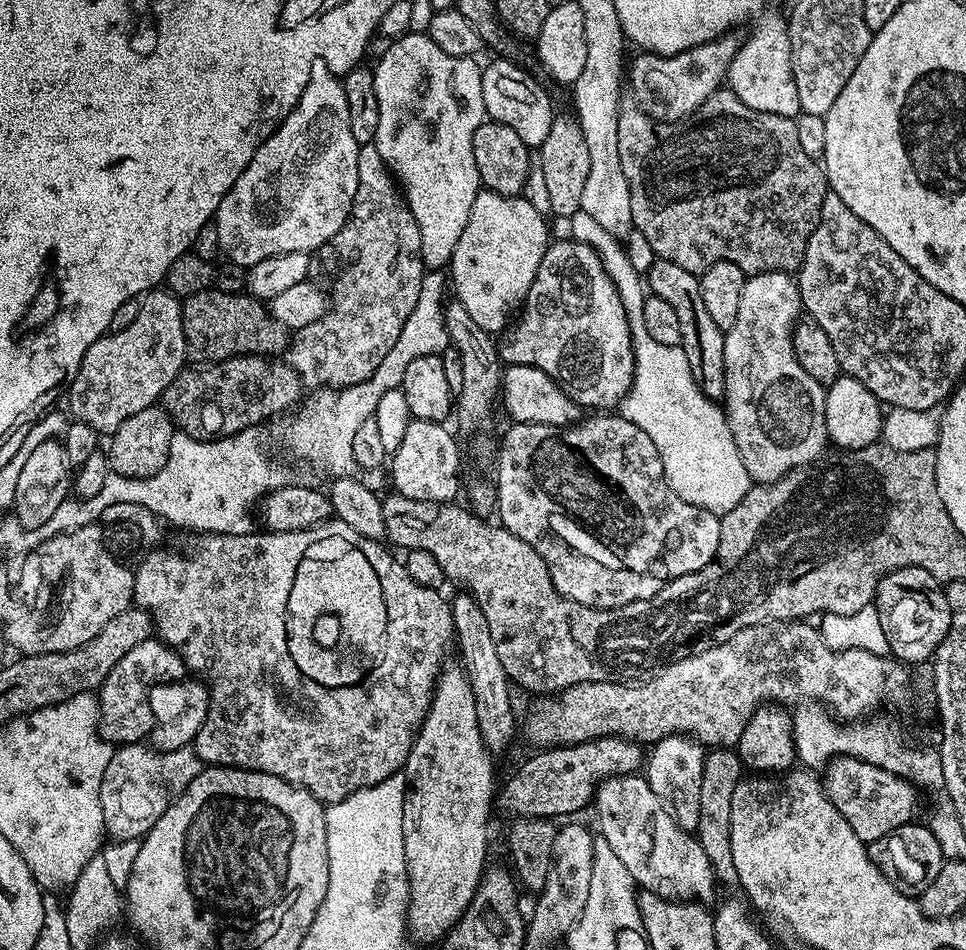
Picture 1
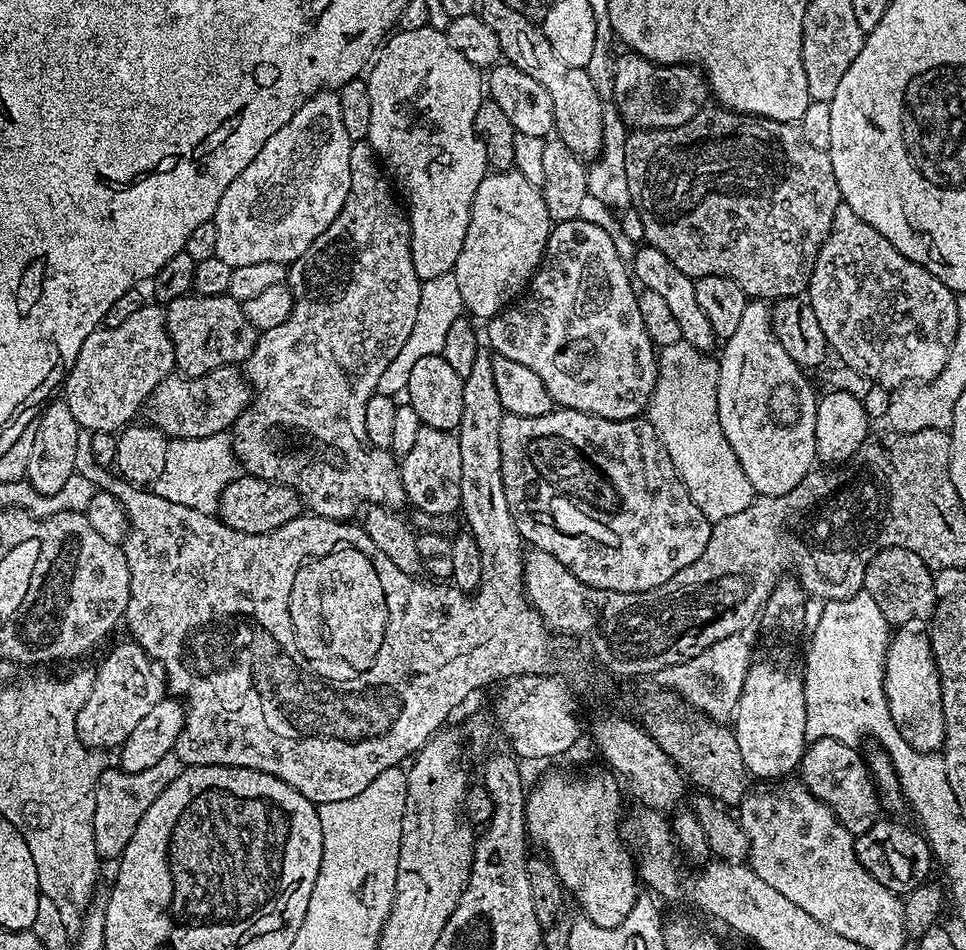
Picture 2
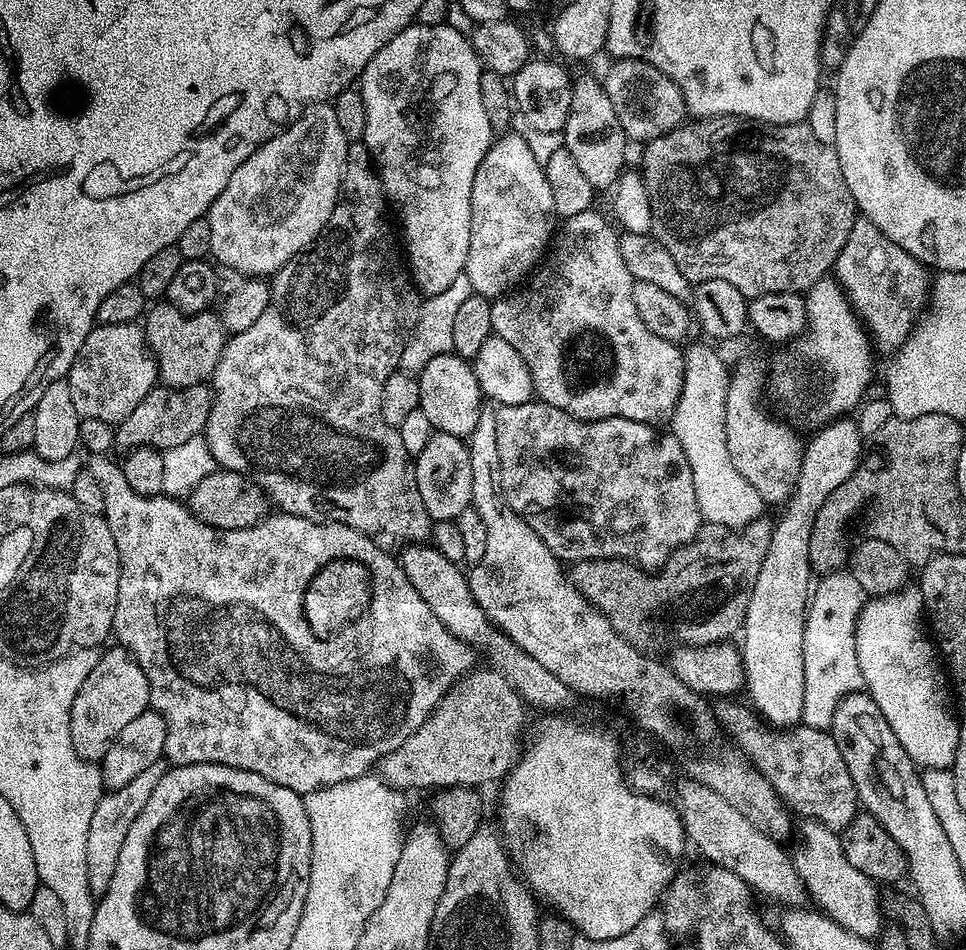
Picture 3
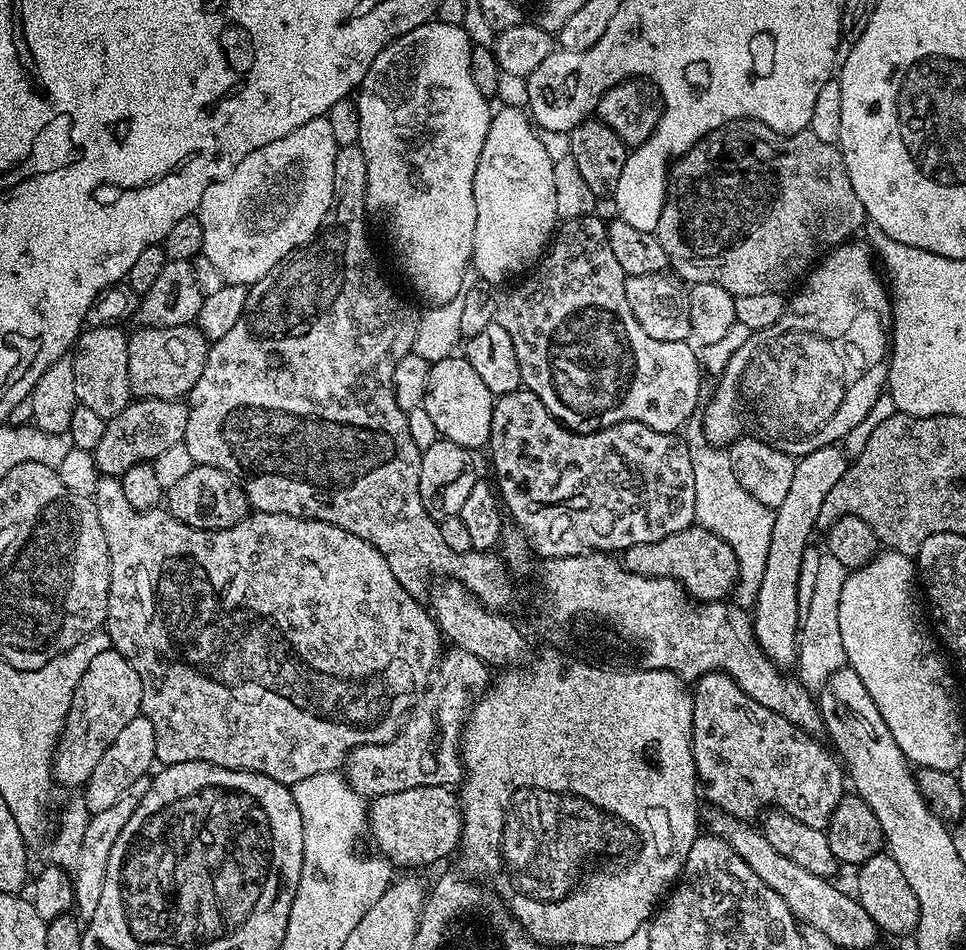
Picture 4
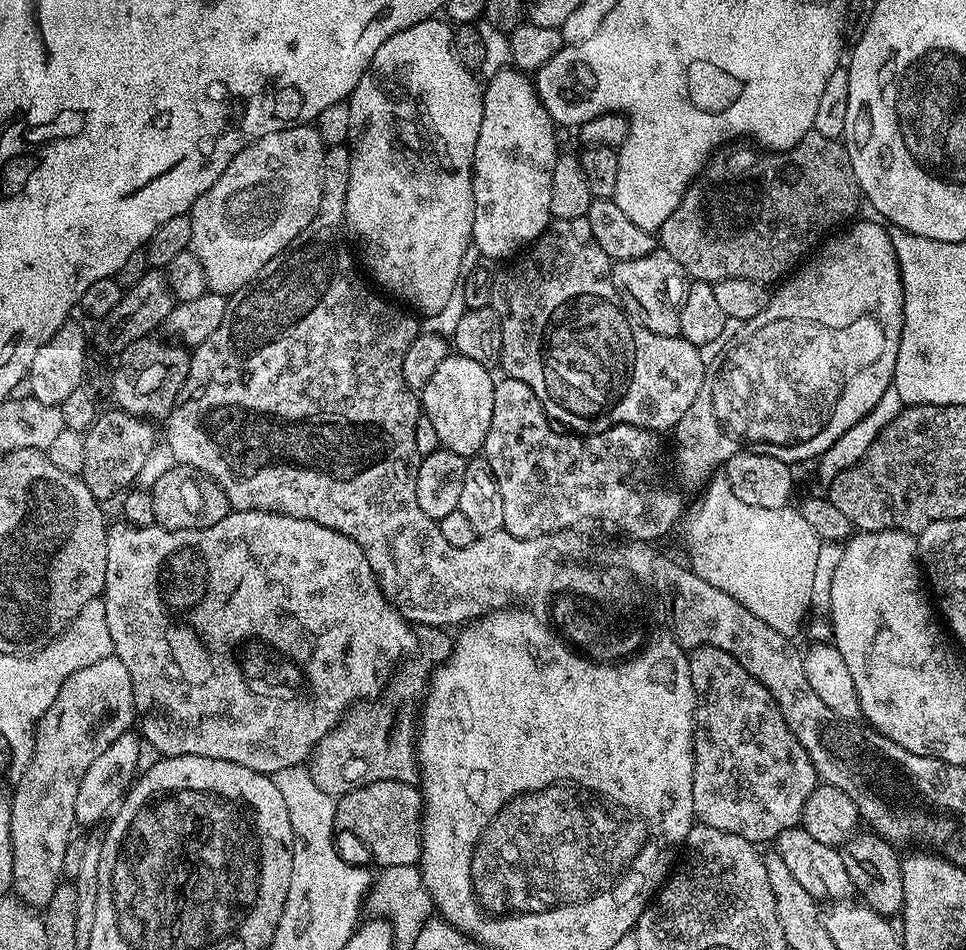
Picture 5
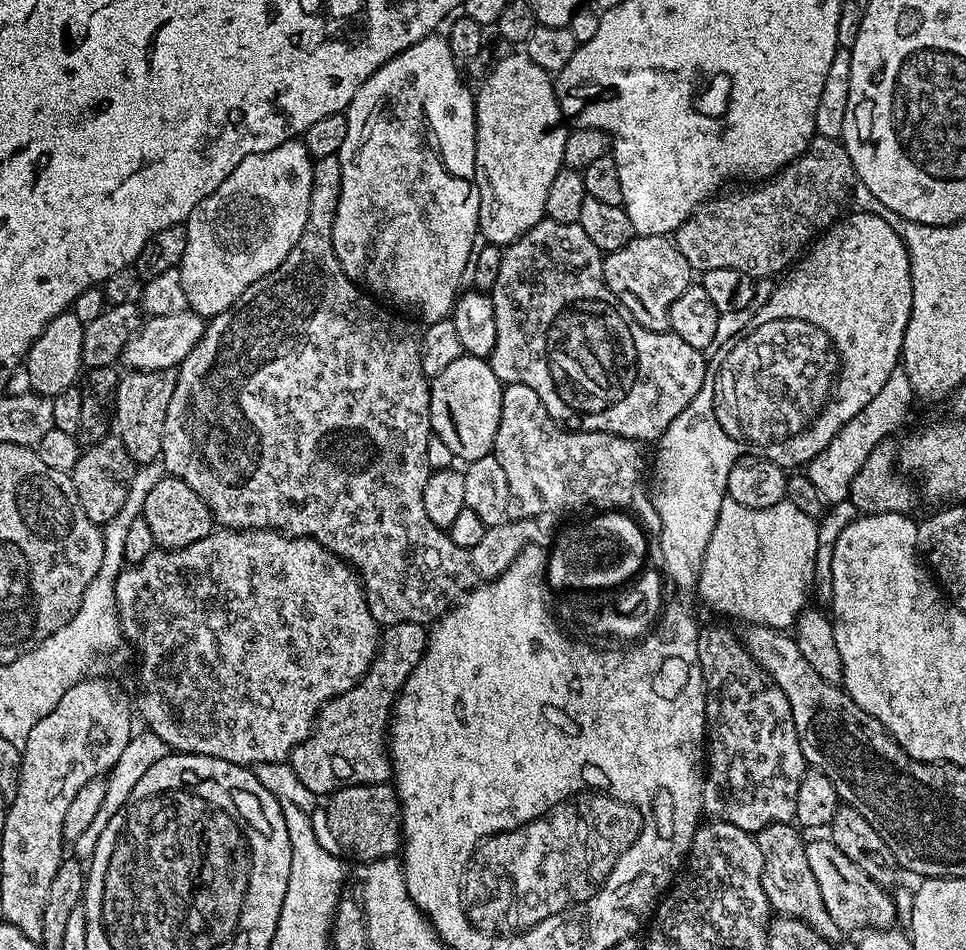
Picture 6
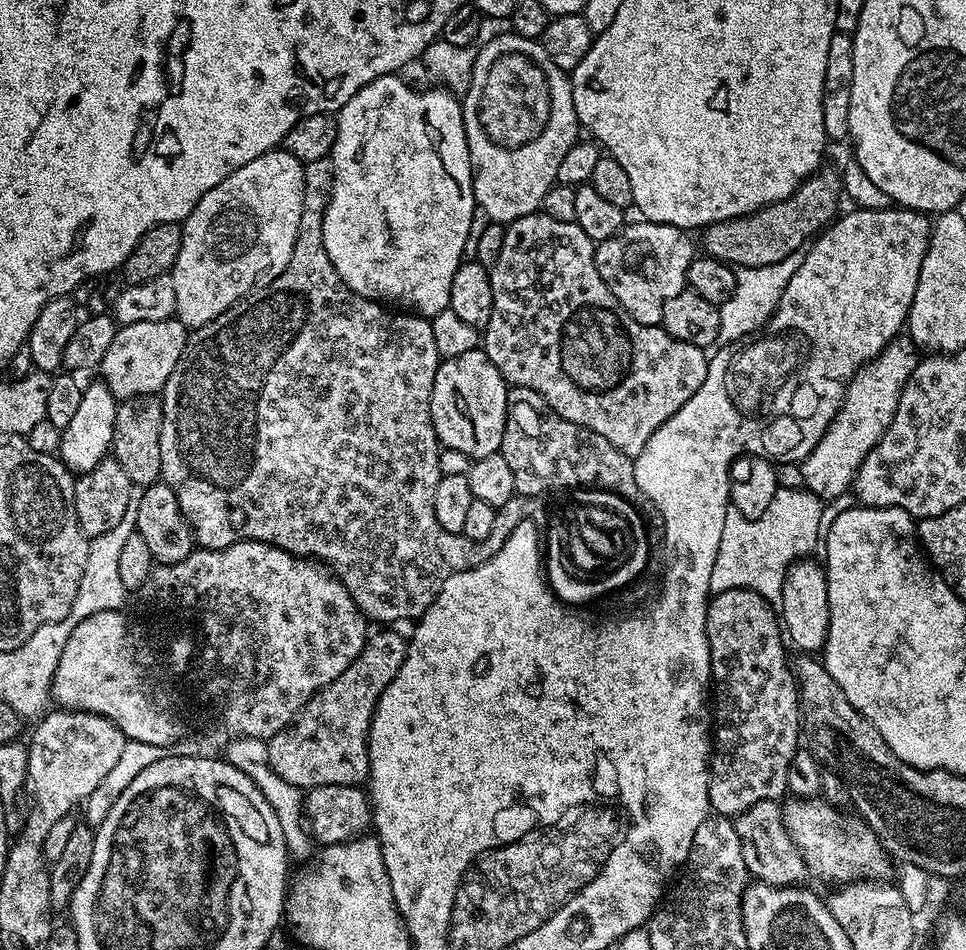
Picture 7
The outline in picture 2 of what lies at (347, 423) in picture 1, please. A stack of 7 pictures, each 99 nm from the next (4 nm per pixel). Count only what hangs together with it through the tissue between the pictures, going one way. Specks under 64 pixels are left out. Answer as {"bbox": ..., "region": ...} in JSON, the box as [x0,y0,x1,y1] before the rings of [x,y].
{"bbox":[379,272,465,397],"region":[[[452,272],[423,281],[420,286],[418,318],[414,322],[414,330],[410,330],[410,338],[406,338],[406,346],[398,350],[398,358],[394,358],[390,366],[386,366],[380,379],[379,395],[395,397],[396,392],[403,393],[407,389],[410,374],[418,363],[418,358],[441,355],[450,326],[453,325],[455,319],[463,317],[465,312],[462,293],[458,290],[458,278]]]}

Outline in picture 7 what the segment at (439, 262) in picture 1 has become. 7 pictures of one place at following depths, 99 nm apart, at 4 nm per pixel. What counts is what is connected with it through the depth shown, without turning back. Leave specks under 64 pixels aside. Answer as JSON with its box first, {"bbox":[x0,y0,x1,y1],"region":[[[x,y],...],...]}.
{"bbox":[322,74,478,318],"region":[[[393,74],[370,82],[365,88],[358,90],[358,94],[350,98],[350,102],[342,105],[336,116],[336,141],[330,157],[334,162],[334,182],[332,197],[322,222],[322,242],[326,246],[326,254],[330,254],[330,262],[334,262],[334,270],[338,270],[338,278],[342,278],[342,282],[346,282],[346,286],[350,286],[354,294],[364,296],[367,300],[383,302],[388,306],[399,306],[418,316],[431,318],[448,308],[450,286],[454,282],[454,274],[465,259],[464,247],[467,244],[469,247],[470,237],[474,232],[472,219],[478,216],[478,209],[472,189],[472,163],[466,142],[461,101],[448,90],[439,92],[438,89],[432,88],[429,92],[415,92],[410,85],[403,84],[400,78],[399,75]]]}

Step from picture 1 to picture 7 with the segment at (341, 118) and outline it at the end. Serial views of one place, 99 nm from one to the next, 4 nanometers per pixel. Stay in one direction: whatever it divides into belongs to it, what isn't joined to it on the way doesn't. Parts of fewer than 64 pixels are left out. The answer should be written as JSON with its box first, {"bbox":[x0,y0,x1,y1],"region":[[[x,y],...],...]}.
{"bbox":[170,150,304,330],"region":[[[273,150],[254,158],[254,162],[246,162],[246,166],[234,170],[234,174],[207,192],[182,221],[181,249],[170,271],[177,298],[175,319],[181,320],[189,330],[201,328],[253,291],[258,284],[256,279],[263,272],[268,272],[269,277],[282,274],[290,262],[290,254],[294,254],[294,242],[302,222],[303,197],[304,165],[294,154],[283,150]]]}

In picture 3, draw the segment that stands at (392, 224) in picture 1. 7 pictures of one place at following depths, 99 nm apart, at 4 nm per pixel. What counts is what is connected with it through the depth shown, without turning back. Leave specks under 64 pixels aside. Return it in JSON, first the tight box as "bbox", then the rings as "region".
{"bbox":[202,142,434,550],"region":[[[363,142],[349,143],[346,158],[348,161],[340,183],[340,197],[336,200],[326,226],[316,235],[316,240],[309,248],[304,248],[294,258],[290,258],[290,262],[286,262],[286,266],[282,266],[271,277],[272,303],[264,311],[262,318],[258,318],[258,322],[254,322],[254,326],[249,326],[247,330],[229,335],[222,358],[218,358],[218,366],[212,372],[210,387],[214,399],[210,418],[202,435],[210,446],[212,457],[221,469],[241,472],[244,476],[252,477],[252,481],[268,495],[269,501],[275,507],[276,504],[280,507],[277,509],[281,513],[301,516],[307,520],[345,524],[370,537],[379,548],[399,550],[409,544],[425,543],[432,535],[434,523],[428,517],[426,506],[422,506],[422,494],[418,494],[416,474],[410,463],[406,446],[402,446],[400,430],[390,427],[380,413],[384,383],[392,372],[397,371],[402,350],[408,345],[408,339],[418,322],[422,296],[410,279],[410,272],[402,259],[397,237],[396,240],[392,237],[392,228],[384,221],[384,204],[386,208],[384,187],[368,147]]]}

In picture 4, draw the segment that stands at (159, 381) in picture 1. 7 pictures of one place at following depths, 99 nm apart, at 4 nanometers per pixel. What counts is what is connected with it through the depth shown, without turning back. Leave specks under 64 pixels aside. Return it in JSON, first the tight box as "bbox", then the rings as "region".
{"bbox":[71,325,132,420],"region":[[[115,325],[83,329],[74,345],[71,359],[78,403],[89,407],[94,414],[105,420],[116,417],[132,400],[129,386],[128,339],[120,329],[121,327]]]}

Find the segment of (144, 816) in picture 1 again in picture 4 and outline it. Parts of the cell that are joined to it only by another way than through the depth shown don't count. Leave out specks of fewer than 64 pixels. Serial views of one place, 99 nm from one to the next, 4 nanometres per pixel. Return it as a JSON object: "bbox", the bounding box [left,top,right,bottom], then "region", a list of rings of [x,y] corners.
{"bbox":[72,776,148,922],"region":[[[148,776],[138,778],[138,782],[130,786],[128,793],[118,798],[118,802],[114,802],[114,806],[91,813],[86,834],[82,834],[82,848],[79,851],[77,864],[72,870],[74,908],[81,921],[87,922],[90,918],[94,918],[94,910],[98,910],[98,898],[102,898],[102,885],[106,882],[106,866],[110,863],[110,850],[114,847],[118,834],[122,834],[122,826],[130,822],[130,814],[134,814],[134,810],[140,805],[142,794],[146,794],[148,789],[148,781]]]}

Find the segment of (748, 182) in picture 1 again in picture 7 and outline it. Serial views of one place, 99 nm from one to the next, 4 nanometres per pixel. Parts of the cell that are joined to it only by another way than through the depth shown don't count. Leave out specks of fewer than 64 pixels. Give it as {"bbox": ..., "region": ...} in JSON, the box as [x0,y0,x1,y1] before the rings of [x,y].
{"bbox":[702,166,842,268],"region":[[[827,166],[821,167],[808,179],[803,180],[794,190],[794,194],[790,194],[784,200],[767,204],[765,208],[760,208],[749,216],[735,216],[732,220],[723,220],[717,224],[708,225],[702,232],[702,236],[704,236],[703,251],[715,260],[722,260],[733,266],[742,268],[770,266],[774,262],[785,260],[787,256],[795,255],[802,244],[807,245],[817,233],[837,219],[836,207],[839,206],[840,200],[842,201],[841,173],[836,168],[834,170]]]}

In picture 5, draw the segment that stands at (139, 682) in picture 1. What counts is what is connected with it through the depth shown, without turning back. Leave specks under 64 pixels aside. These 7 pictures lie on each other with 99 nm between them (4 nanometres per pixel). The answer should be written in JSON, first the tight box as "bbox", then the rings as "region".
{"bbox":[10,655,137,910],"region":[[[115,655],[107,656],[86,670],[72,674],[54,698],[54,706],[46,710],[34,733],[34,750],[24,772],[19,773],[20,785],[10,796],[12,813],[10,814],[10,842],[12,843],[12,887],[15,899],[32,910],[42,910],[54,898],[54,890],[61,883],[63,859],[70,841],[72,828],[77,825],[74,818],[74,802],[78,795],[78,785],[86,770],[97,761],[123,732],[129,731],[137,719],[134,706],[134,690],[126,666]]]}

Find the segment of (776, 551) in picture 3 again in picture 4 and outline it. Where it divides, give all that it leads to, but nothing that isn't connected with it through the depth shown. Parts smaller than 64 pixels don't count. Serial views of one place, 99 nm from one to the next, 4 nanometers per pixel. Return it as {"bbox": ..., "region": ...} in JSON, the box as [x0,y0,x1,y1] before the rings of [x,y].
{"bbox":[754,444,850,666],"region":[[[827,444],[810,454],[796,460],[794,479],[790,491],[782,506],[774,509],[774,530],[770,554],[766,560],[762,586],[754,605],[754,627],[756,640],[762,650],[775,664],[790,666],[796,664],[798,651],[798,633],[802,623],[802,605],[800,602],[800,571],[804,558],[809,555],[808,539],[812,536],[816,524],[821,523],[820,511],[834,486],[846,474],[850,460],[843,447]]]}

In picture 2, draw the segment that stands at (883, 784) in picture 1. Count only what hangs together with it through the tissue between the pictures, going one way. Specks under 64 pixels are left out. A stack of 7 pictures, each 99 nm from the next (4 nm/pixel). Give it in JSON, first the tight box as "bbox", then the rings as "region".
{"bbox":[798,738,882,838],"region":[[[834,738],[813,740],[805,747],[798,769],[800,783],[836,815],[841,826],[854,838],[866,834],[882,812],[880,802],[876,798],[872,775],[868,772],[865,759],[856,751],[853,745],[843,744]]]}

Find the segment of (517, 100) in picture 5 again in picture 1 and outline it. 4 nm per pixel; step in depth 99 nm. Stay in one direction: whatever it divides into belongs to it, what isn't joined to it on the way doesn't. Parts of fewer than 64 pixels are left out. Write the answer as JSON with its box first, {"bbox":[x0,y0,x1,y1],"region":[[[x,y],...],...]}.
{"bbox":[451,190,550,334],"region":[[[481,190],[474,198],[474,206],[470,206],[466,230],[462,230],[458,246],[454,246],[451,291],[453,288],[455,299],[466,306],[466,314],[470,314],[482,330],[493,334],[503,333],[509,327],[510,317],[523,305],[550,243],[543,214],[524,199],[523,195],[503,196]]]}

